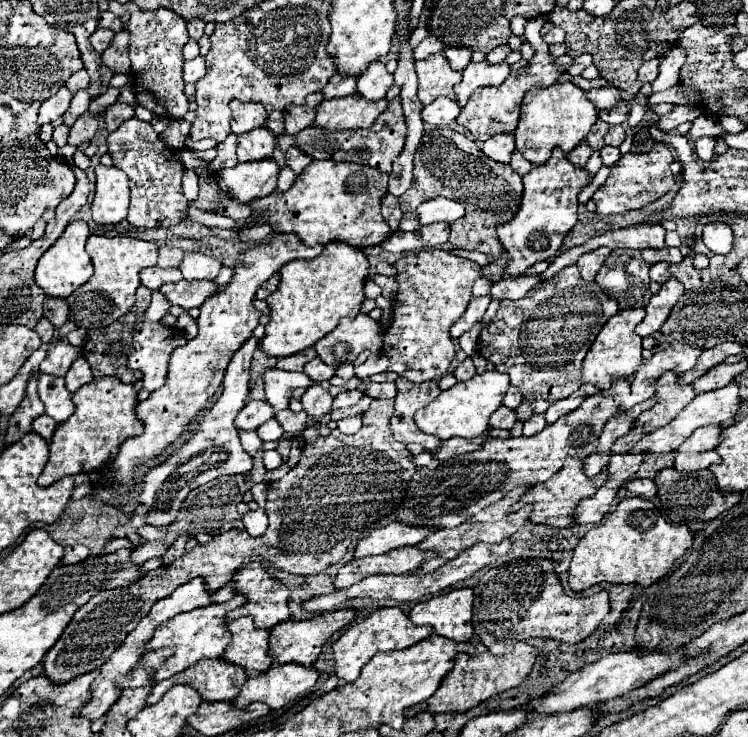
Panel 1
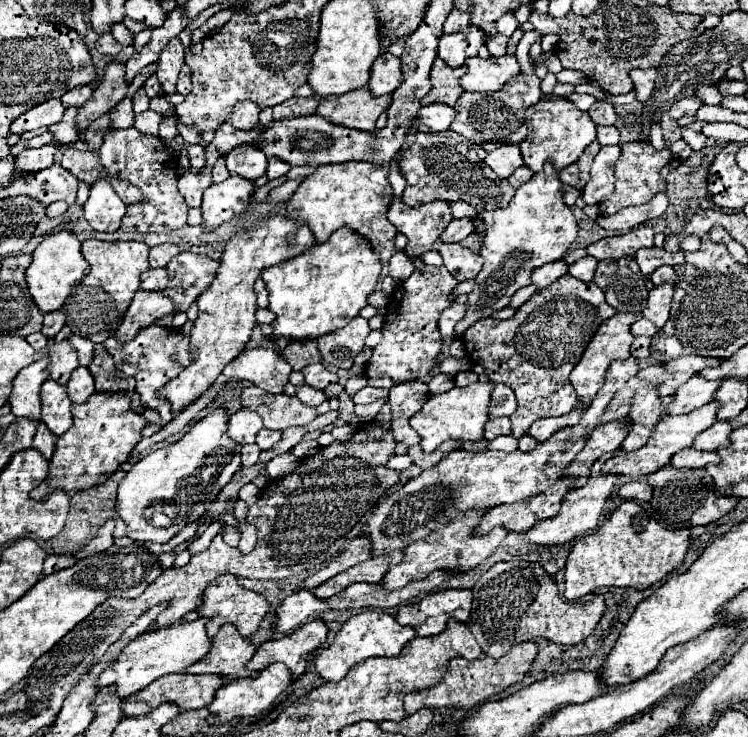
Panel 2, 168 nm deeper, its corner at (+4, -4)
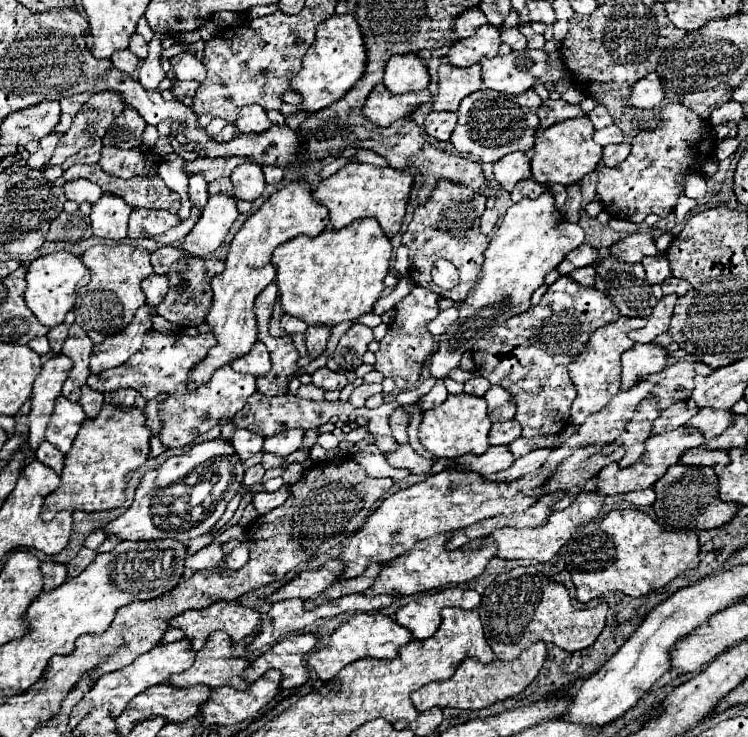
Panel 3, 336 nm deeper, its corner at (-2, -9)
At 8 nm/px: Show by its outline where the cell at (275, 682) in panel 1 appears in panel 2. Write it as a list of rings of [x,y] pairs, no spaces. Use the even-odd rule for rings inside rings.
[[[276,663],[276,665],[268,665],[266,669],[262,669],[258,673],[258,677],[248,677],[248,679],[232,679],[228,681],[222,689],[218,689],[218,693],[214,695],[214,701],[208,705],[210,713],[216,715],[220,721],[232,721],[236,717],[260,717],[266,715],[272,707],[276,697],[292,683],[290,671],[288,667]]]

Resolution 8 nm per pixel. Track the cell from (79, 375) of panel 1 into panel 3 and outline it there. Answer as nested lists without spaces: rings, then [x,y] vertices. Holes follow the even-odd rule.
[[[82,386],[80,392],[82,394],[80,394],[80,400],[78,402],[84,408],[86,416],[88,418],[96,418],[98,412],[100,412],[100,408],[102,408],[102,404],[104,404],[104,396],[98,390],[92,390],[90,386]]]

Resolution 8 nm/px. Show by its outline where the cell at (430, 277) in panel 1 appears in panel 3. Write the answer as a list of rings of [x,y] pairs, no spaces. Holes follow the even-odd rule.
[[[414,286],[412,292],[396,304],[396,318],[388,328],[388,334],[380,340],[380,350],[376,352],[374,370],[382,372],[386,378],[392,378],[398,390],[410,390],[416,386],[422,366],[426,358],[434,350],[434,336],[428,332],[428,322],[434,320],[440,312],[438,308],[438,294],[430,292],[428,288]]]

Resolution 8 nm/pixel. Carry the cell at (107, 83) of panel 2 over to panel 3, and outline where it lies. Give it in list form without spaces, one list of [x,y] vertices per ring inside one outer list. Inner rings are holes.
[[[110,90],[98,92],[96,96],[92,96],[82,106],[70,130],[64,134],[64,138],[56,146],[56,152],[50,158],[50,164],[60,166],[68,156],[74,156],[80,148],[90,146],[96,138],[102,138],[104,132],[114,122],[114,118],[124,110],[124,106],[126,106],[124,98]]]

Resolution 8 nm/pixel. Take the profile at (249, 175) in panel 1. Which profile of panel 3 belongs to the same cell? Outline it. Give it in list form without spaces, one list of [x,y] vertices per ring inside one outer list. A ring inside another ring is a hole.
[[[226,192],[210,196],[208,204],[202,210],[200,220],[182,242],[184,250],[194,256],[206,256],[214,252],[224,242],[232,222],[240,216],[236,202],[238,198]]]

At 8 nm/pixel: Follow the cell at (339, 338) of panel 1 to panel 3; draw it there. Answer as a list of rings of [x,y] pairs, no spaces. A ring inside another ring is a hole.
[[[354,322],[350,330],[340,338],[334,354],[334,362],[342,370],[356,370],[362,364],[362,356],[368,350],[368,344],[374,340],[372,328]]]

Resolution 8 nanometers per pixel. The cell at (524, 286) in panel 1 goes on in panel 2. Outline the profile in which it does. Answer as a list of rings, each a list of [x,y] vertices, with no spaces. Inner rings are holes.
[[[554,261],[552,265],[542,265],[540,269],[532,271],[532,283],[538,289],[544,289],[546,285],[550,285],[556,279],[560,279],[562,275],[566,275],[568,273],[566,269],[568,269],[568,263],[566,261]]]

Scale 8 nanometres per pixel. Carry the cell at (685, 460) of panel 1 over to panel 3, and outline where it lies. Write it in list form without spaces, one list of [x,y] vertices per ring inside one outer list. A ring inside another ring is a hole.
[[[702,446],[698,448],[690,448],[682,454],[680,458],[682,464],[686,466],[728,466],[728,452],[722,452],[722,450],[706,450]]]

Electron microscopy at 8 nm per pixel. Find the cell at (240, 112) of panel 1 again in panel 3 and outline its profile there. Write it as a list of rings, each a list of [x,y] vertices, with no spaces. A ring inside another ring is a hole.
[[[252,104],[252,106],[244,106],[234,122],[238,126],[240,132],[248,134],[248,132],[262,132],[262,130],[268,130],[270,128],[270,120],[266,116],[266,110],[258,104]]]

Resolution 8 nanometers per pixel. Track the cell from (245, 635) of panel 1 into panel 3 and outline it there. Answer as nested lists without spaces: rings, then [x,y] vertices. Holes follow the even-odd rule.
[[[214,632],[206,646],[198,652],[194,664],[184,672],[174,674],[170,684],[180,688],[206,684],[210,688],[234,686],[236,690],[246,690],[250,684],[242,678],[242,672],[248,664],[248,658],[236,656],[234,642],[226,632]]]

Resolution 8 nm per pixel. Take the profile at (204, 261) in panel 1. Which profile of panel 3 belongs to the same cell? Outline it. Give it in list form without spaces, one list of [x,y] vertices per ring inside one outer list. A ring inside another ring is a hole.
[[[184,256],[172,264],[170,272],[166,274],[170,280],[170,290],[164,300],[156,306],[156,312],[166,318],[168,322],[186,328],[198,326],[206,318],[206,310],[210,310],[210,280],[214,274],[224,270],[224,262],[216,258],[198,258],[198,256]]]

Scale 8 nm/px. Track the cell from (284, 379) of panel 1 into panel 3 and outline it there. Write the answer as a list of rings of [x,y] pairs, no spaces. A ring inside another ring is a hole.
[[[256,342],[246,356],[234,360],[230,366],[232,366],[234,372],[252,374],[252,376],[264,376],[264,374],[268,374],[272,370],[268,350],[266,350],[266,346],[262,342]]]

